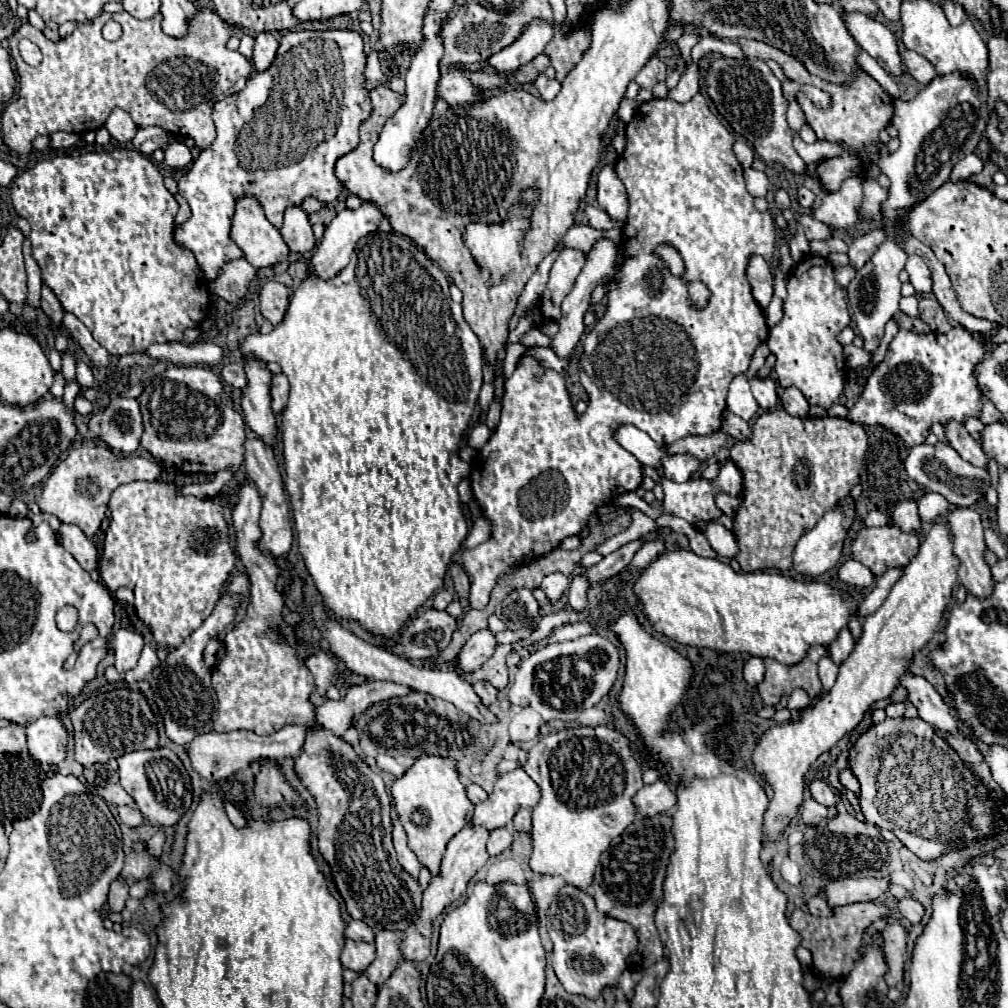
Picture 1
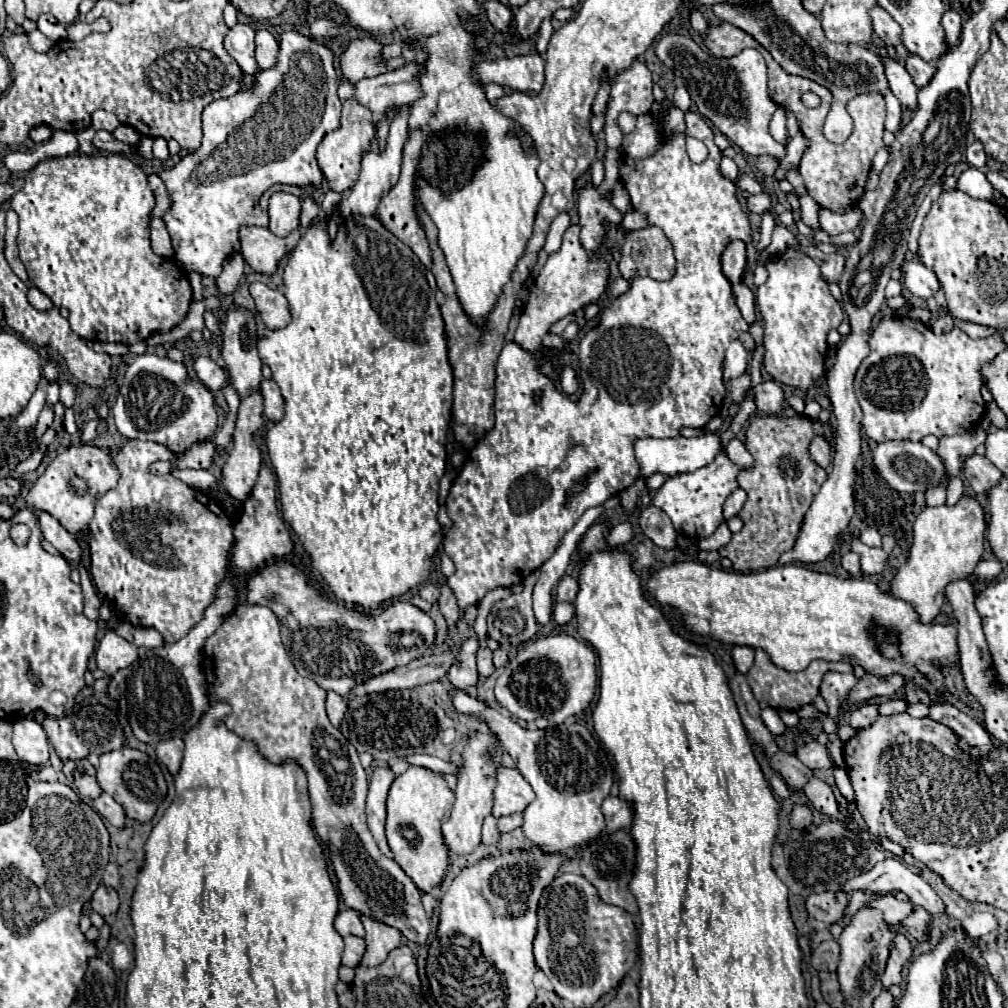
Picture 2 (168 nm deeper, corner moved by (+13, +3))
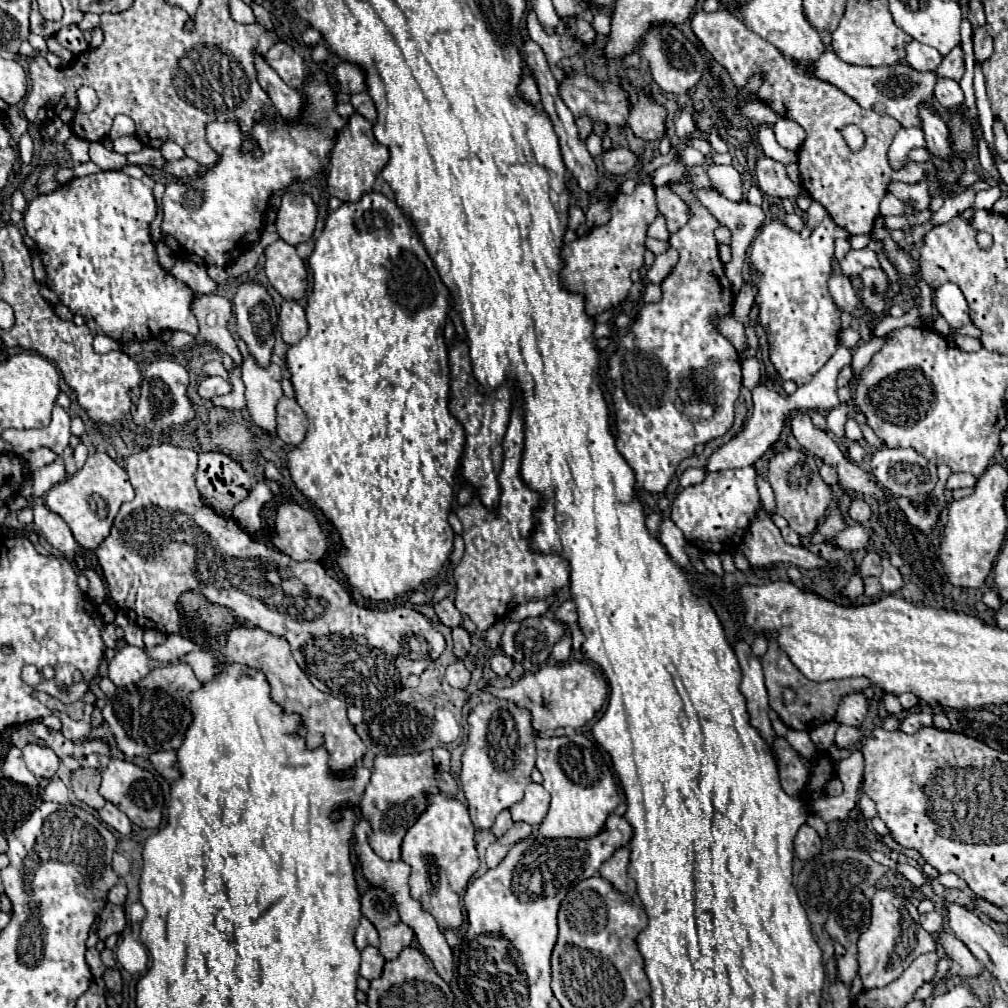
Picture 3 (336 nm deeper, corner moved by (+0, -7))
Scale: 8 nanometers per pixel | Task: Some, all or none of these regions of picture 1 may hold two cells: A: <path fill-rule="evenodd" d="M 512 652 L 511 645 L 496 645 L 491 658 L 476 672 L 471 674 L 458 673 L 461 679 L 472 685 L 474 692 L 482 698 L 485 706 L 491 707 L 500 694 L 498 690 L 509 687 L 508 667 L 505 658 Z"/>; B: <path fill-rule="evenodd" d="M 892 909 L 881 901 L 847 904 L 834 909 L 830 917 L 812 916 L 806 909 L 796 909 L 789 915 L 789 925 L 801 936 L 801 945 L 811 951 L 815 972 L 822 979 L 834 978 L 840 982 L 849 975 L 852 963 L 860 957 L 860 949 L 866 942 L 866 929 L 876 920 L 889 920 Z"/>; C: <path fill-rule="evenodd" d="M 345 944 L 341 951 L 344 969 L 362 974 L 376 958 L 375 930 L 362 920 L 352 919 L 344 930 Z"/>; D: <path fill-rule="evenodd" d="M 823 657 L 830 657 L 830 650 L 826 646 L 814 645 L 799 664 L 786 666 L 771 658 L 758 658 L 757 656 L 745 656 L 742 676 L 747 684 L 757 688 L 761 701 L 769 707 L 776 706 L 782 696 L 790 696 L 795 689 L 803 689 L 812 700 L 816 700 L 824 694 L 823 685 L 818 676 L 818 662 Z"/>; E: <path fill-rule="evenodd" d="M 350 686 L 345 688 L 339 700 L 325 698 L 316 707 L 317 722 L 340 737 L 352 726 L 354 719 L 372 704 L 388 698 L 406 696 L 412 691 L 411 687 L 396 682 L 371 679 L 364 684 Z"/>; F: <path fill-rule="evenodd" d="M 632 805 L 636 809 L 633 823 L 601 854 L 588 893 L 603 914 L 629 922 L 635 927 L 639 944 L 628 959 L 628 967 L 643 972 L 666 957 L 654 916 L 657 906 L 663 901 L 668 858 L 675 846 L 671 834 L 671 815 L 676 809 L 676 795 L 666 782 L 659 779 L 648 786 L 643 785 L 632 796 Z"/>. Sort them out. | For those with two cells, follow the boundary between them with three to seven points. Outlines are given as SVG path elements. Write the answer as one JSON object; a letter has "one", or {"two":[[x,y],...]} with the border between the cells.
{"A":{"two":[[471,684],[482,678],[499,689]]},"B":"one","C":{"two":[[345,937],[356,941],[373,943]]},"D":{"two":[[764,659],[765,671],[763,678],[756,686]]},"E":"one","F":{"two":[[636,815],[652,817],[663,812],[670,815]]}}

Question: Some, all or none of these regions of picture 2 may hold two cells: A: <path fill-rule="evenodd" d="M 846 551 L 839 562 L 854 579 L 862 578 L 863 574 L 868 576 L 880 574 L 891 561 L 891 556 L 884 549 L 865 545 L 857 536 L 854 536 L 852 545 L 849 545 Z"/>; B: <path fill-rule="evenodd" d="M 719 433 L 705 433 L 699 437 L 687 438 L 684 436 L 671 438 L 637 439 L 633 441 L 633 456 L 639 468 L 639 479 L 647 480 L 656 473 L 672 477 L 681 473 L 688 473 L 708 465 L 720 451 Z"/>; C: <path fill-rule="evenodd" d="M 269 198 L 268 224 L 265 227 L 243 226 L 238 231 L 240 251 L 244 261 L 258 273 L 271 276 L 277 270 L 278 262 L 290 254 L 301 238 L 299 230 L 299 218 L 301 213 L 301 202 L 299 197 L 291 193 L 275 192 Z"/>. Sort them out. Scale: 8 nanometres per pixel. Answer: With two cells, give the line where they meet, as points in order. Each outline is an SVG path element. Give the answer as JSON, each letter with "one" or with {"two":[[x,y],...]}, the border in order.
{"A":{"two":[[849,548],[859,557],[860,570],[863,573]]},"B":"one","C":{"two":[[266,228],[269,228],[276,235],[283,237],[295,228],[298,229]]}}

